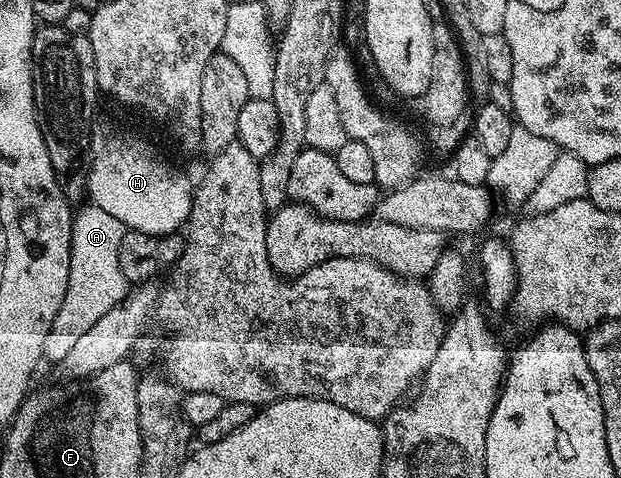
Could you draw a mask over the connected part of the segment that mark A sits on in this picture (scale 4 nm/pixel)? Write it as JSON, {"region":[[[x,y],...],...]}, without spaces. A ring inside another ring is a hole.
{"region":[[[89,203],[83,204],[82,210],[73,214],[70,223],[70,266],[68,267],[68,287],[64,291],[64,303],[60,303],[60,311],[48,331],[48,339],[44,339],[44,357],[47,362],[60,363],[68,351],[79,341],[80,335],[100,319],[100,315],[108,315],[116,303],[120,303],[128,292],[128,283],[124,279],[124,271],[120,271],[120,239],[128,232],[126,225],[120,223],[108,211]]]}

